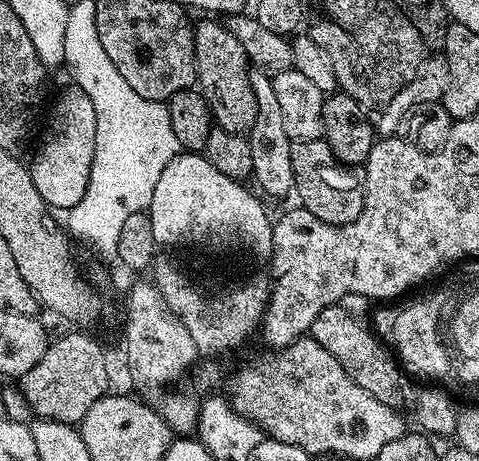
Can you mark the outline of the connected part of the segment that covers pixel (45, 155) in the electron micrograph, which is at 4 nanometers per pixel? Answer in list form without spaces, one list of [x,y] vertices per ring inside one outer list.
[[[77,86],[69,87],[59,94],[46,124],[47,136],[34,156],[34,164],[29,165],[32,182],[51,209],[69,210],[84,198],[96,154],[96,109],[92,107],[92,98]]]

